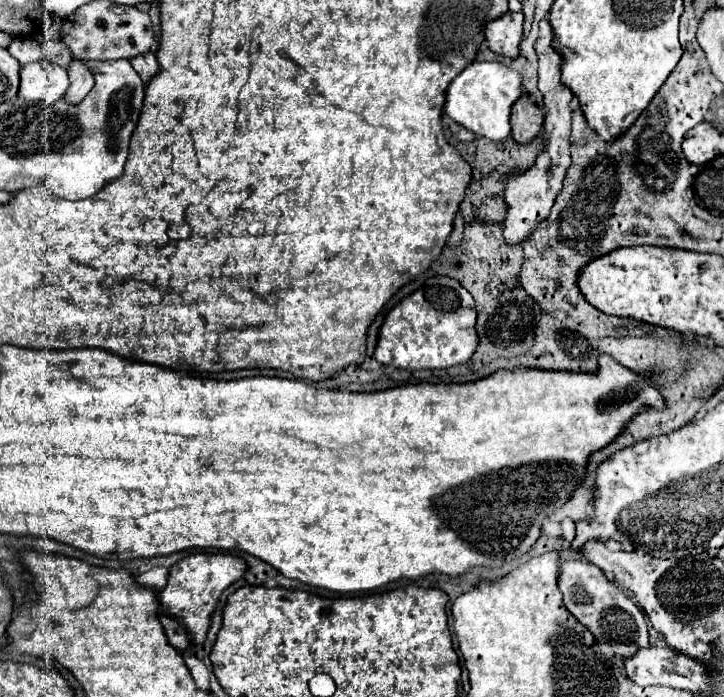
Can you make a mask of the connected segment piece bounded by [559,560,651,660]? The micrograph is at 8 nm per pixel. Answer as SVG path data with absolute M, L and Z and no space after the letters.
M561 560L559 562L559 590L563 594L563 604L565 608L575 616L575 620L579 624L585 624L585 628L595 636L597 642L605 642L613 648L613 654L619 656L619 658L629 658L633 656L639 648L649 648L649 632L647 632L647 622L645 622L645 616L643 612L639 610L639 606L635 606L635 602L627 596L625 590L617 588L615 584L611 584L601 568L597 568L595 564L587 564L583 560Z

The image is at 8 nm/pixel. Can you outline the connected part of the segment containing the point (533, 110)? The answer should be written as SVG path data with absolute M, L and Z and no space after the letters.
M523 94L515 104L511 112L511 136L519 144L527 144L527 140L533 140L541 128L543 128L543 116L541 108L527 96Z

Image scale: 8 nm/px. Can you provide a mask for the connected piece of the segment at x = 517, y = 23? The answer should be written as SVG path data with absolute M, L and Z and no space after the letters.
M505 12L493 20L485 30L485 38L495 54L517 58L523 38L523 12Z

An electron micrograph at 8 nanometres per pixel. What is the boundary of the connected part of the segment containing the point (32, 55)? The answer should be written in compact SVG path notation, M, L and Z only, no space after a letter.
M13 38L9 44L9 52L19 60L21 66L25 66L27 62L45 60L39 40L33 40L33 38Z

